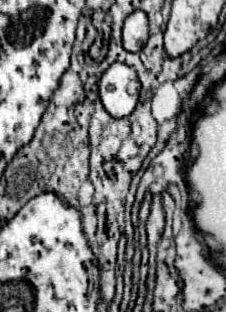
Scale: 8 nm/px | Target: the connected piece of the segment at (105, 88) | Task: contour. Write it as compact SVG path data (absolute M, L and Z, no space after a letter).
M113 63L101 75L101 81L97 83L99 85L99 99L111 117L117 117L117 119L127 117L135 109L139 93L131 95L127 91L127 85L131 81L137 81L137 73L133 67L129 67L125 63Z

